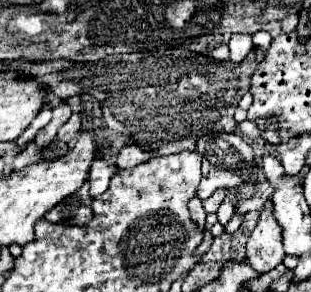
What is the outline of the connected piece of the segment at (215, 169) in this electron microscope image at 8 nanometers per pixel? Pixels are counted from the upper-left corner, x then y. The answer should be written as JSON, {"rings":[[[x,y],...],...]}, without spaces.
{"rings":[[[209,134],[209,136],[201,136],[197,140],[197,148],[195,148],[201,158],[203,158],[203,178],[199,182],[199,188],[197,188],[197,196],[199,198],[209,198],[215,190],[223,188],[227,192],[233,192],[235,190],[235,202],[233,202],[233,208],[235,208],[235,214],[233,218],[229,220],[229,224],[225,226],[225,232],[235,232],[241,222],[243,222],[243,216],[245,214],[239,214],[237,212],[237,206],[239,202],[243,200],[249,200],[255,196],[257,192],[257,186],[259,186],[259,166],[262,162],[260,156],[255,155],[253,148],[247,144],[247,140],[243,140],[241,136],[237,134]]]}

